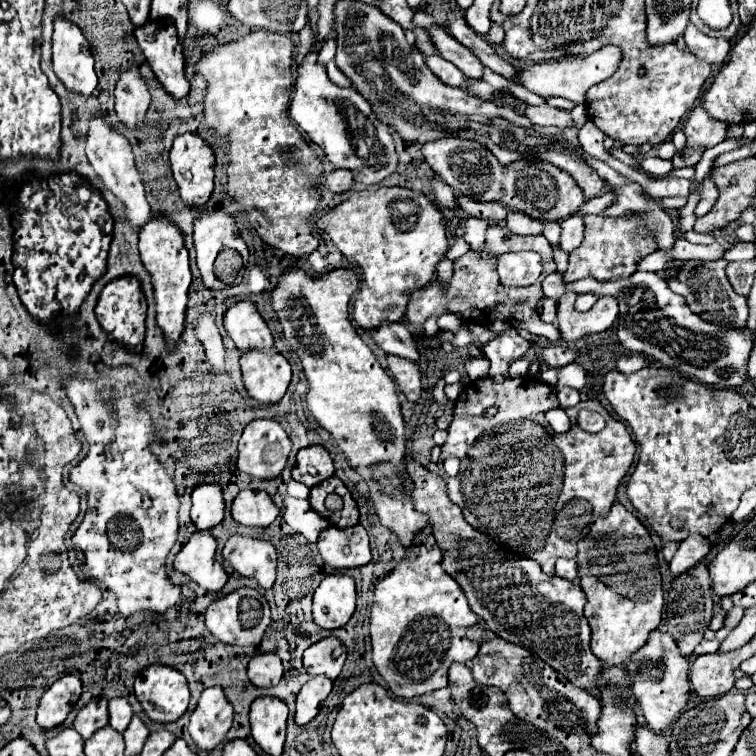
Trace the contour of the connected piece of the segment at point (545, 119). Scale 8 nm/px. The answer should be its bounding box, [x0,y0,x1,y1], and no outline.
[524,105,572,127]

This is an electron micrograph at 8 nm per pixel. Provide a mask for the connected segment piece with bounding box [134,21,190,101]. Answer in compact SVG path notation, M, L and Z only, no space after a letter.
M148 21L134 31L134 37L146 57L146 63L154 71L156 79L162 83L164 91L178 101L188 97L190 85L184 77L182 43L172 23Z

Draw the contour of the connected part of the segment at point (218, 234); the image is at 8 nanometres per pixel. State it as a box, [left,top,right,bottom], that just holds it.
[194,211,248,287]

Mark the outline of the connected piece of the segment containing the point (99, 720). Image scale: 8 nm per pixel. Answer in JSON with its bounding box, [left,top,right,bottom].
[74,701,108,741]

